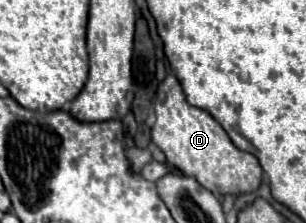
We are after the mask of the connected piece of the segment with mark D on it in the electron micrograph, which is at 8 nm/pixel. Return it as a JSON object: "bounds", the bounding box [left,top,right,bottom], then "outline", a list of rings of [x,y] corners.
{"bounds":[151,75,263,195],"outline":[[[167,75],[163,79],[163,83],[159,85],[157,99],[155,99],[155,115],[157,115],[157,119],[155,119],[155,125],[151,127],[151,141],[159,149],[163,149],[169,165],[173,165],[175,169],[179,169],[185,175],[197,177],[197,181],[201,181],[201,185],[205,185],[205,189],[213,189],[213,193],[219,191],[221,195],[225,195],[225,193],[239,195],[239,193],[245,193],[245,191],[255,191],[259,187],[263,171],[261,171],[261,165],[259,165],[257,157],[247,153],[247,151],[237,149],[231,143],[225,129],[205,109],[189,105],[187,99],[185,99],[183,87],[181,87],[181,83],[175,75]]]}

